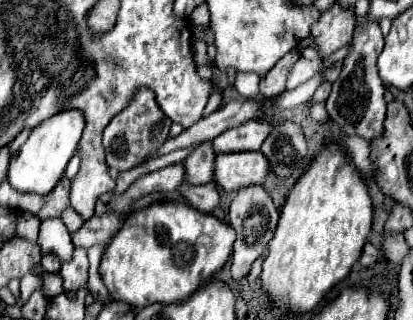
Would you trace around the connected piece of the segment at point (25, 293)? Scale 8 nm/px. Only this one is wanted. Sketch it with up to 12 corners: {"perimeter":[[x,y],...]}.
{"perimeter":[[28,273],[20,279],[20,297],[28,301],[42,291],[42,277]]}

